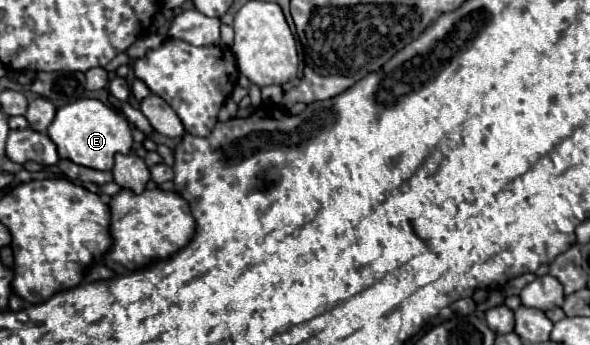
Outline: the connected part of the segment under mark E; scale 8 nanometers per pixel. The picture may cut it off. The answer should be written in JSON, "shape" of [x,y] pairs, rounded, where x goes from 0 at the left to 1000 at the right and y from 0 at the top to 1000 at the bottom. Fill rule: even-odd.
{"shape":[[[142,284],[98,313],[95,342],[81,371],[81,394],[95,417],[102,458],[159,493],[190,493],[193,446],[217,446],[224,429],[224,383],[217,348],[193,313],[159,284]]]}

